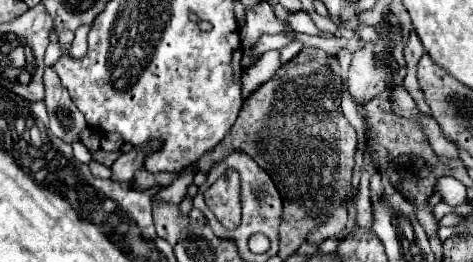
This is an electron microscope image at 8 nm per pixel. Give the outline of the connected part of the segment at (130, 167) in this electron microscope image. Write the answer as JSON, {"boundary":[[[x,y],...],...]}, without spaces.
{"boundary":[[[132,150],[130,154],[122,154],[122,156],[110,166],[110,170],[112,170],[112,180],[114,180],[114,182],[120,182],[120,184],[130,182],[130,180],[134,178],[134,172],[136,172],[138,168],[142,168],[142,164],[144,164],[144,158],[142,158],[142,156],[144,156],[142,150]]]}

